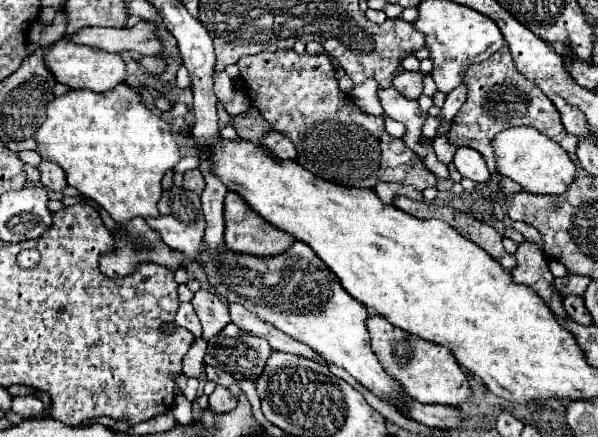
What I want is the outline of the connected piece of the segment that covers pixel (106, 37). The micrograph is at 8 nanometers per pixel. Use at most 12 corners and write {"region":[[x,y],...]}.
{"region":[[153,24],[81,28],[69,42],[107,52],[161,52]]}

